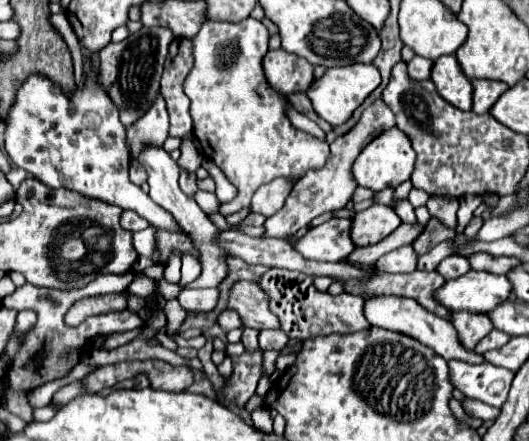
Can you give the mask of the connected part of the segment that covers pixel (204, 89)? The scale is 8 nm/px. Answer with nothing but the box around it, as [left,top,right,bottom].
[185,18,329,216]

